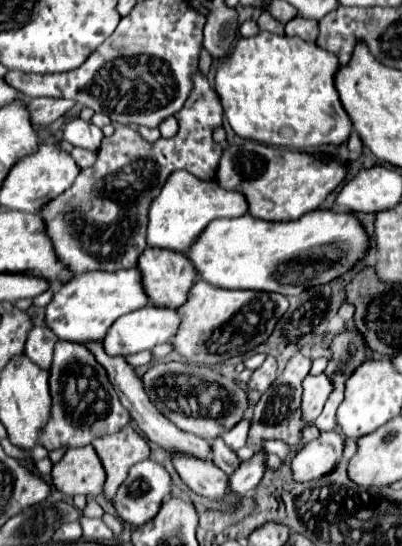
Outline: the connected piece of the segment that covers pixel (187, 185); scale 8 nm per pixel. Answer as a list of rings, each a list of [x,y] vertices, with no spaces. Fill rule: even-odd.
[[[173,171],[165,181],[161,195],[149,207],[147,247],[165,247],[169,251],[187,251],[205,225],[221,217],[241,217],[247,213],[245,197],[237,191],[225,191],[215,181],[203,181],[187,171]]]

